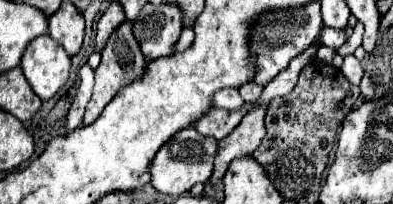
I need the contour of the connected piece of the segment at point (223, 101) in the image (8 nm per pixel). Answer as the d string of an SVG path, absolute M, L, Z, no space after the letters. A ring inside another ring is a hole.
M226 87L226 89L216 91L216 95L214 95L214 107L222 107L222 109L240 109L242 105L244 105L244 101L240 99L238 89Z

